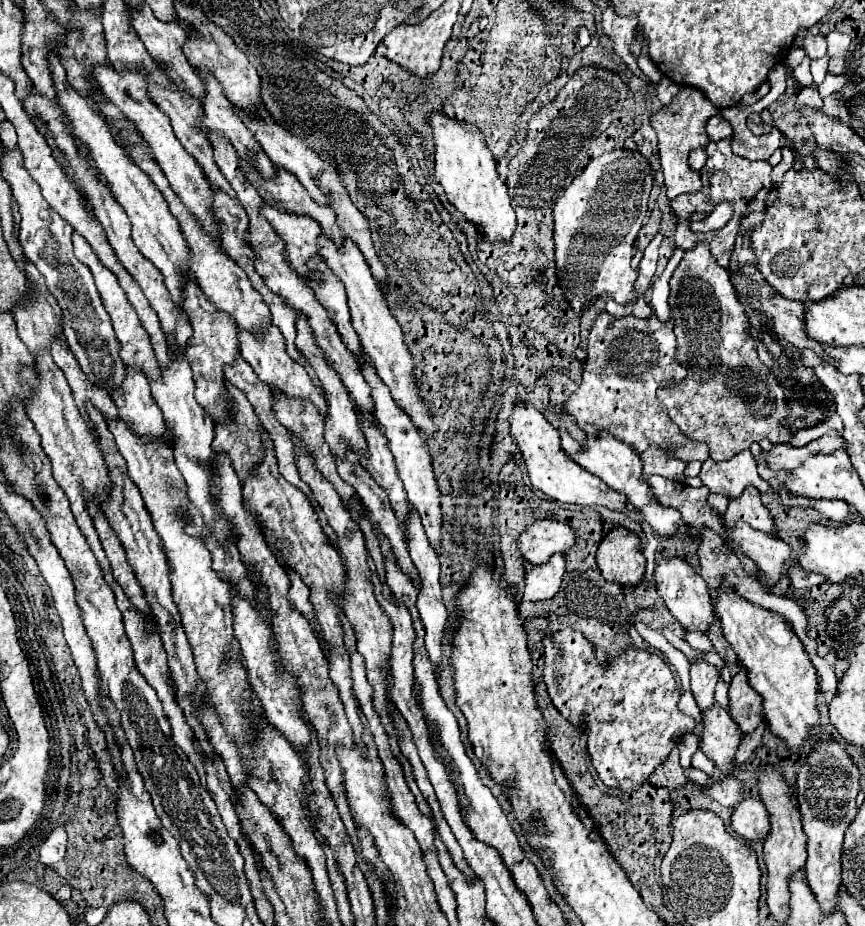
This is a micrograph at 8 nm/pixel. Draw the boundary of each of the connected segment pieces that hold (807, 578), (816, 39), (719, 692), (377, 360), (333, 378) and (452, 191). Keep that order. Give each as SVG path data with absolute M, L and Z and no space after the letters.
M790 566L786 570L786 576L790 578L790 584L794 588L800 588L800 586L816 586L816 584L822 584L826 578L822 578L820 574L808 574L808 572L802 572L798 566Z
M808 34L804 40L804 50L806 54L812 58L822 58L827 53L826 46L826 36L822 36L822 34L818 34L818 36L814 36L814 34Z
M720 678L715 688L715 699L717 703L728 712L728 688L729 686Z
M320 234L318 248L320 248L320 256L324 258L324 262L334 270L334 274L346 286L348 306L350 314L352 314L352 326L358 332L362 350L370 356L372 364L376 366L378 376L390 388L392 398L408 412L408 416L412 418L416 428L420 428L424 436L432 434L436 430L436 426L432 422L432 414L428 410L428 404L420 400L420 394L418 394L420 390L418 390L416 378L414 378L414 360L412 360L412 356L404 344L404 334L402 334L398 322L390 316L390 310L384 302L384 294L378 288L378 282L374 280L362 252L358 250L358 246L348 236L344 236L342 246L336 246L334 242L326 240L324 234Z
M296 312L296 314L298 314L298 316L296 316L296 334L298 334L298 336L296 336L296 348L298 348L298 352L310 362L310 366L314 368L314 372L316 372L320 384L322 384L326 404L328 404L328 412L326 412L326 416L324 416L324 438L326 438L330 450L332 450L334 454L338 454L338 456L342 456L342 454L346 452L346 448L352 448L356 454L360 454L360 458L364 458L364 456L366 456L366 450L364 450L366 440L364 440L364 436L362 436L362 432L360 432L360 426L358 426L358 422L356 422L354 402L352 402L348 390L344 388L344 384L342 384L338 372L328 366L328 362L324 360L324 354L320 354L320 350L316 348L316 344L314 344L314 340L312 340L312 330L308 328L308 320L304 320L304 314L302 314L302 312Z
M444 112L430 114L436 142L436 180L442 184L448 202L474 224L488 240L508 242L516 230L516 214L510 204L508 188L496 172L496 162L484 144L478 128L450 120Z

